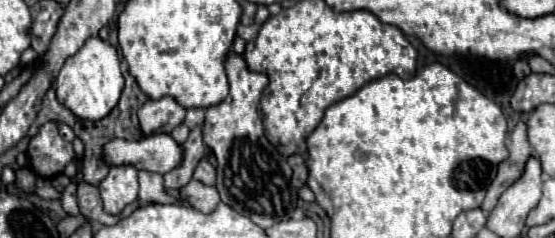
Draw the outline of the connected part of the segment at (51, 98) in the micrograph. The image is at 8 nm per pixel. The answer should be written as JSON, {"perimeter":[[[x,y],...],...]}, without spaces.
{"perimeter":[[[51,86],[51,88],[47,90],[47,94],[43,96],[41,110],[39,110],[35,122],[31,124],[31,130],[27,132],[27,136],[33,138],[33,136],[39,132],[39,128],[41,128],[45,122],[51,122],[51,120],[53,120],[53,122],[63,122],[63,124],[69,124],[69,126],[75,126],[75,122],[77,122],[77,118],[75,118],[65,106],[61,106],[61,104],[57,102],[57,98],[55,98],[55,88],[53,88],[53,86]]]}

